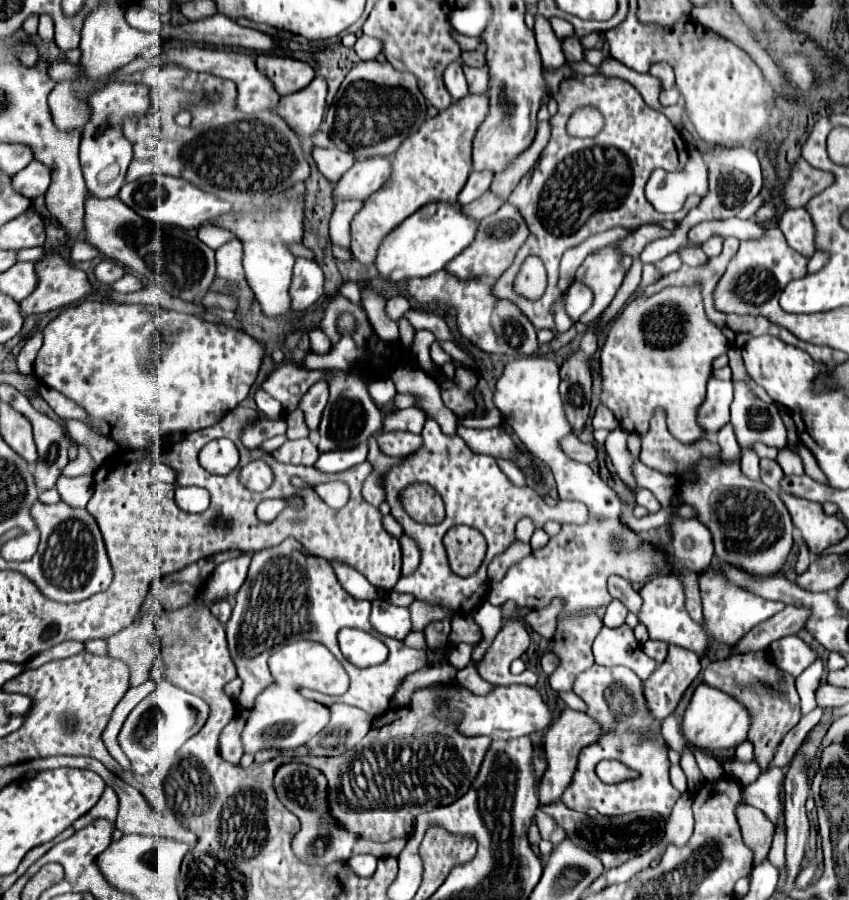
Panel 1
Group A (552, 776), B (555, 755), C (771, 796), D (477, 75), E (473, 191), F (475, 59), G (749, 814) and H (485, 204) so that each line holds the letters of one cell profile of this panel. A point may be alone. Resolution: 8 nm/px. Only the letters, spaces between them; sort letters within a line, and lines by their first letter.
A B
C
D
E
F
G
H

